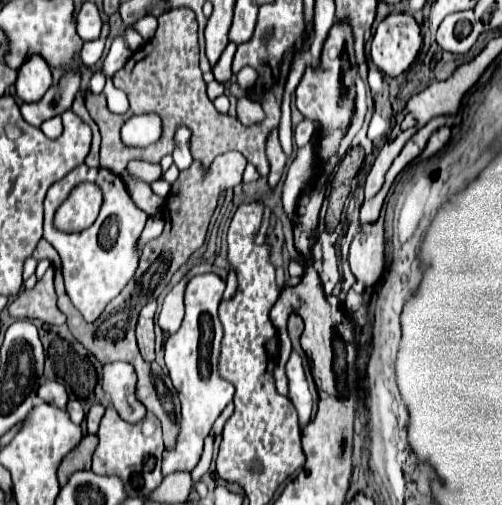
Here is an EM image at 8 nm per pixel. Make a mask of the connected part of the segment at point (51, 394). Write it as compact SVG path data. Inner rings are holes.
M48 381L48 383L42 383L38 387L38 397L50 405L56 405L60 409L66 407L68 403L68 395L66 395L66 389L64 385L60 385L58 381Z

